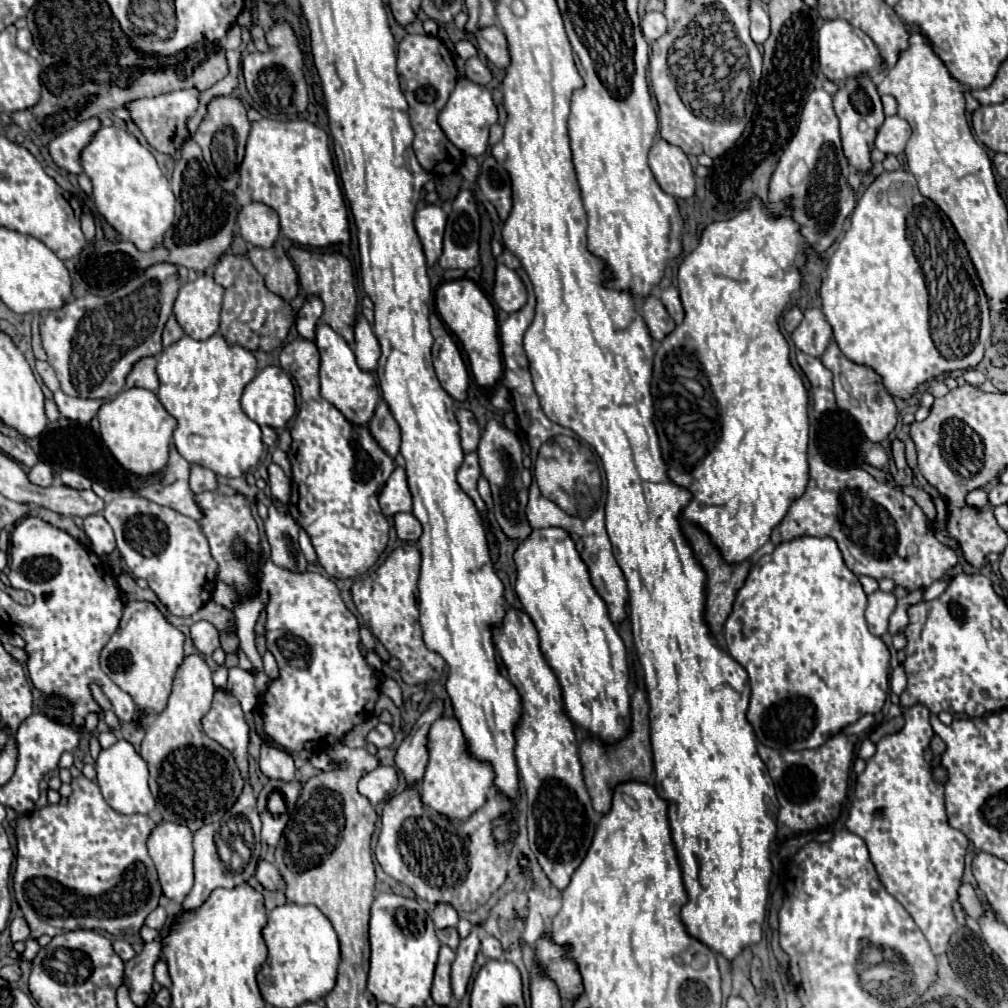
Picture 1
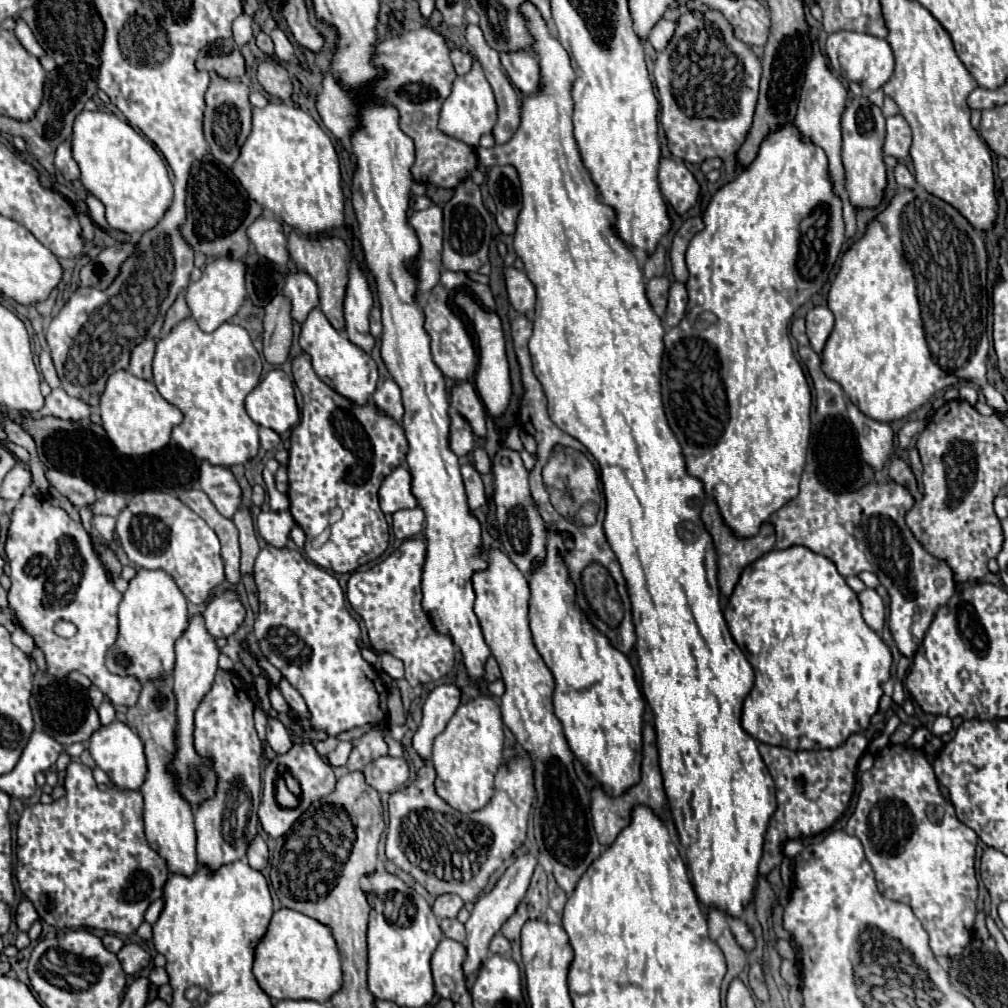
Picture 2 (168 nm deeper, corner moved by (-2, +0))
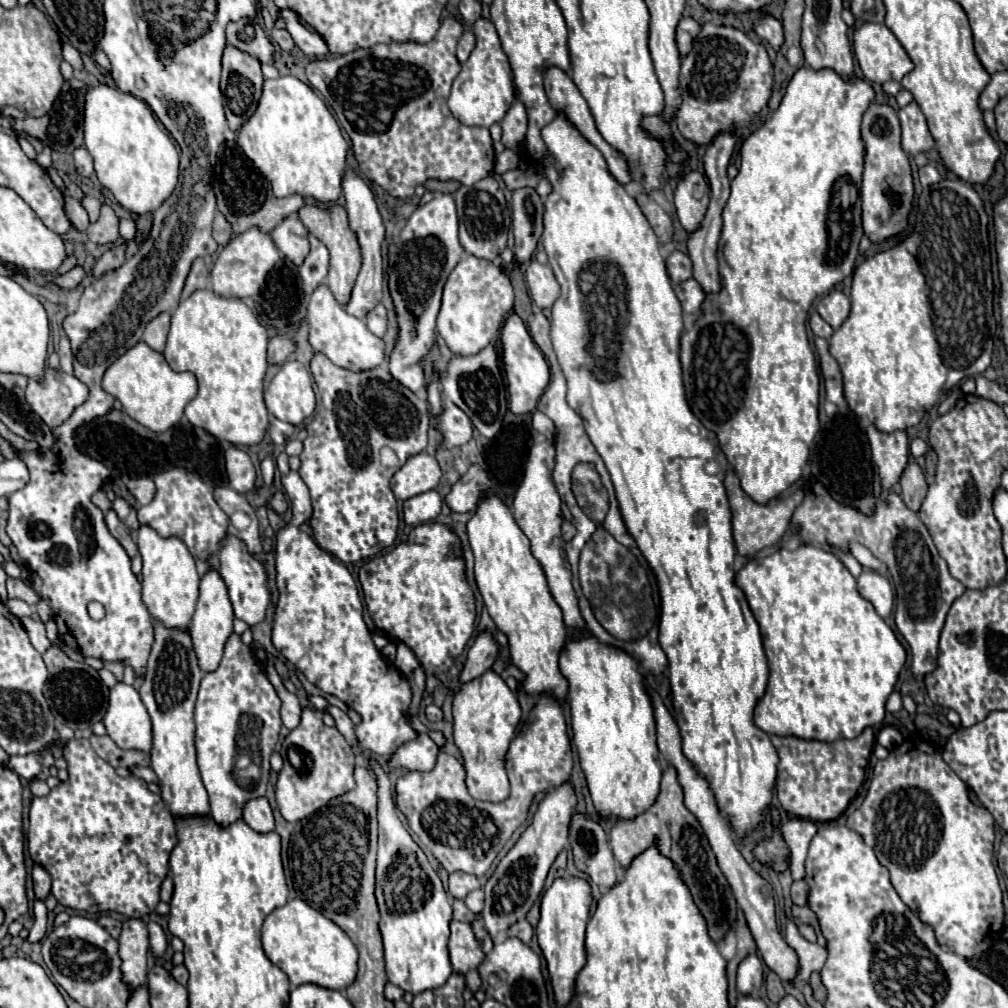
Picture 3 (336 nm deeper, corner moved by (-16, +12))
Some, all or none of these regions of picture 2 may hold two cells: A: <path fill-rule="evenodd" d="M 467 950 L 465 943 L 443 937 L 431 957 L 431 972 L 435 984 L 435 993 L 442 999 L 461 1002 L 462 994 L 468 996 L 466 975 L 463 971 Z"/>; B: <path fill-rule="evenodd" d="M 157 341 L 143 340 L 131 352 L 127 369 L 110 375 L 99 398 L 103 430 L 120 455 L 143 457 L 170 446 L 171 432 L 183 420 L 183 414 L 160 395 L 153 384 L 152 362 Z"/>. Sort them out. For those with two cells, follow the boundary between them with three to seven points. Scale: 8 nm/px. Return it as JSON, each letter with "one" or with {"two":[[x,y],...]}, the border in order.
{"A":"one","B":{"two":[[127,369],[137,377],[152,381]]}}

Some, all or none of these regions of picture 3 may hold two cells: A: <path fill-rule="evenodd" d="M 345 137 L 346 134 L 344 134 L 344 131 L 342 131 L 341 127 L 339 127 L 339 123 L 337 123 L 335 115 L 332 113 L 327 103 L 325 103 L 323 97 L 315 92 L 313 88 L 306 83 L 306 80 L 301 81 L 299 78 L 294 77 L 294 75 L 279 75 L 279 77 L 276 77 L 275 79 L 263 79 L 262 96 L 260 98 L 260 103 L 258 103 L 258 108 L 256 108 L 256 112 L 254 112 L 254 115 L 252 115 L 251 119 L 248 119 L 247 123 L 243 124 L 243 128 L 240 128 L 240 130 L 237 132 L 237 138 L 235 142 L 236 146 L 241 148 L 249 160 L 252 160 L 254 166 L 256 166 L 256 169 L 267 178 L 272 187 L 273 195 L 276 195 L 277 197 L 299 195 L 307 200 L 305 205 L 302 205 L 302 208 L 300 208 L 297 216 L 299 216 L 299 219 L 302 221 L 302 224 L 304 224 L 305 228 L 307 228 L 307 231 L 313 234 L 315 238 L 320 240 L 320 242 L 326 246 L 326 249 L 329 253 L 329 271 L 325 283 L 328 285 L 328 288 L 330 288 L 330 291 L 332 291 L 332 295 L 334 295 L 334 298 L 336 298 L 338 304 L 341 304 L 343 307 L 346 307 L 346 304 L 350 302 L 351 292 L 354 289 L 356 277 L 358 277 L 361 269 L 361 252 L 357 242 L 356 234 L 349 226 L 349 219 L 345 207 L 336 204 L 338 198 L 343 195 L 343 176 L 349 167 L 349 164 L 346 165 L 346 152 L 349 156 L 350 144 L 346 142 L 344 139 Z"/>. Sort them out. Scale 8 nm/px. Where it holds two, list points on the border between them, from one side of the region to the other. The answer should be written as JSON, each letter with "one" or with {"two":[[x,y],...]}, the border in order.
{"A":{"two":[[307,201],[329,205],[333,202],[335,203]]}}

